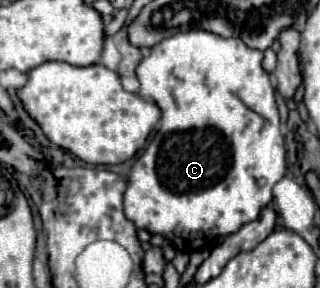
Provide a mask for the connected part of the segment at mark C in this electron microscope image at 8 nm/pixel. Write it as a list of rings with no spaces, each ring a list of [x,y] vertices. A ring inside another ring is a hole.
[[[189,30],[173,34],[151,48],[151,54],[137,66],[141,82],[139,96],[153,100],[161,108],[161,126],[149,146],[131,166],[125,190],[125,216],[137,230],[173,238],[181,252],[193,252],[205,246],[207,238],[229,236],[243,224],[259,218],[261,208],[273,200],[273,186],[285,176],[285,138],[279,128],[279,114],[269,104],[265,116],[253,112],[235,94],[241,90],[247,74],[261,72],[263,52],[251,50],[241,38],[223,38],[207,30]]]

